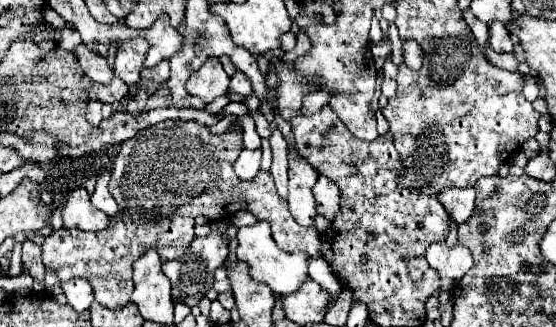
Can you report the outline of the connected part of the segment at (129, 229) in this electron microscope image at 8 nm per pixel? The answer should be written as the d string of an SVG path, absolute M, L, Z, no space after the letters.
M161 121L139 131L135 137L121 143L121 151L113 165L113 175L109 183L111 195L119 203L117 219L111 219L111 227L97 233L75 233L75 229L57 229L43 241L43 263L47 269L53 269L61 281L71 281L83 277L91 283L95 299L109 309L121 309L130 302L134 289L133 261L145 255L149 249L155 249L161 255L161 261L179 259L193 237L195 217L205 215L207 219L219 219L233 215L237 211L251 211L259 221L271 225L271 235L275 243L285 251L305 251L311 257L323 257L321 253L321 235L315 227L301 227L287 209L287 203L279 199L273 185L273 177L267 171L259 171L253 181L241 181L233 171L233 161L243 149L243 133L227 131L223 135L211 135L205 125L195 121Z

